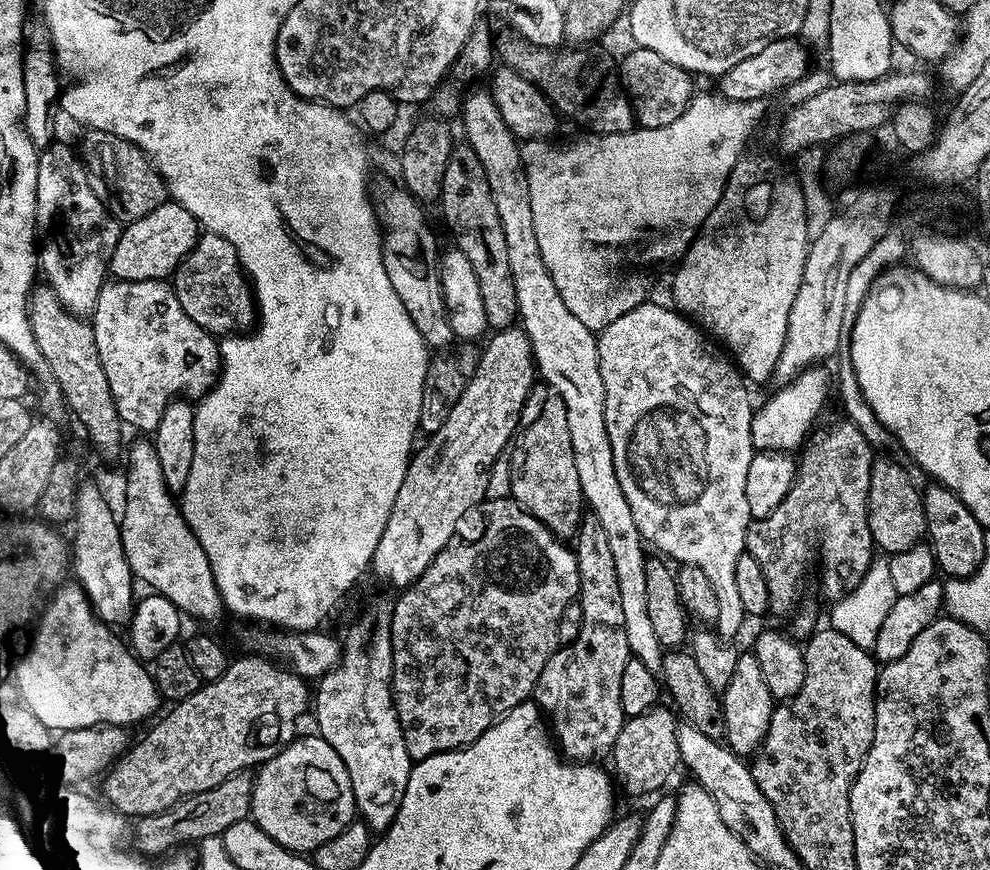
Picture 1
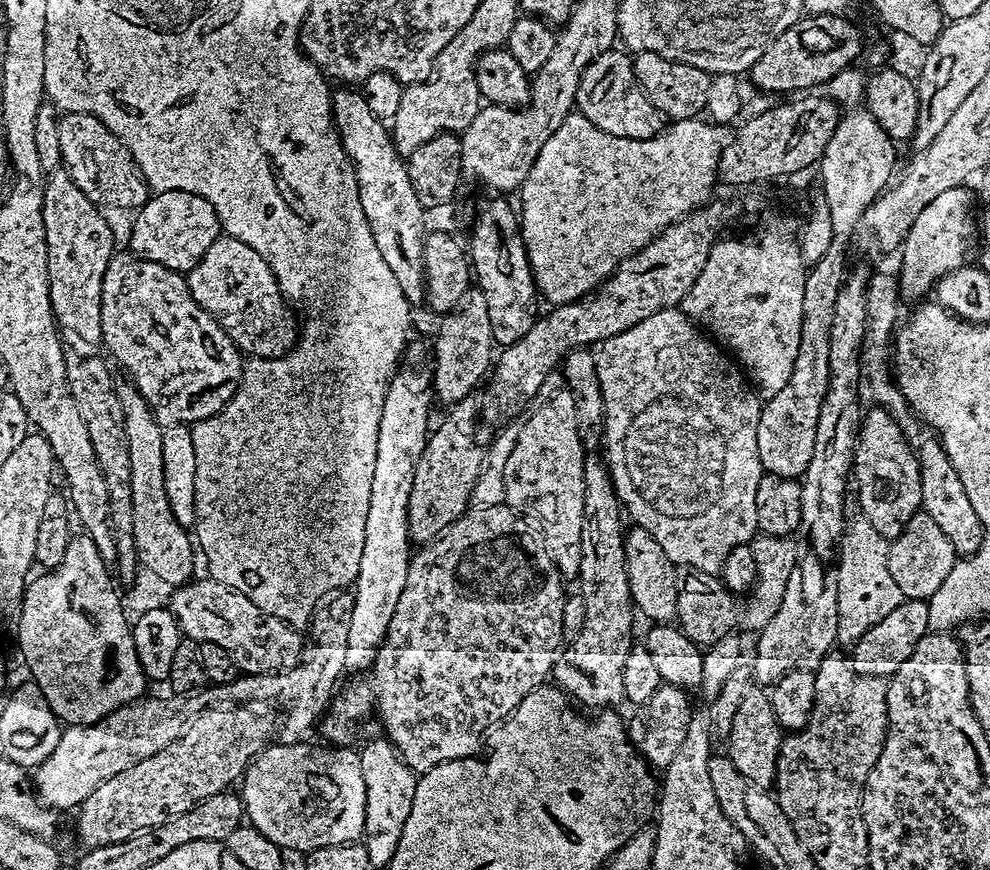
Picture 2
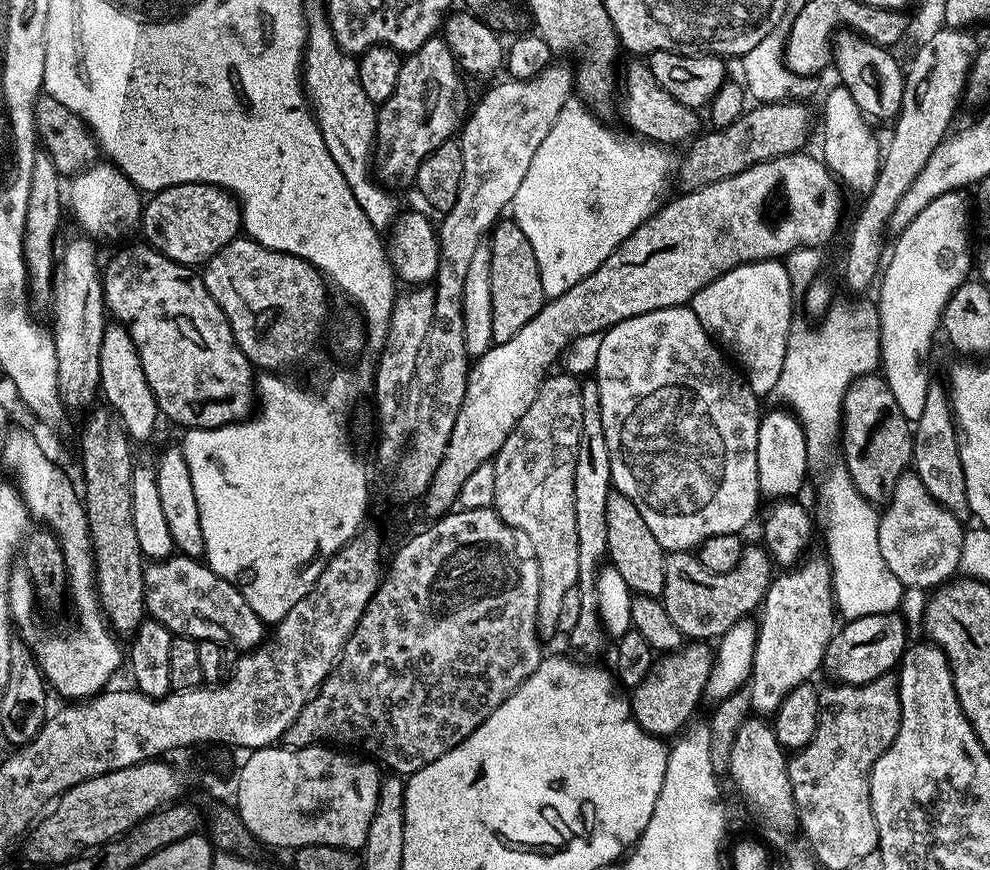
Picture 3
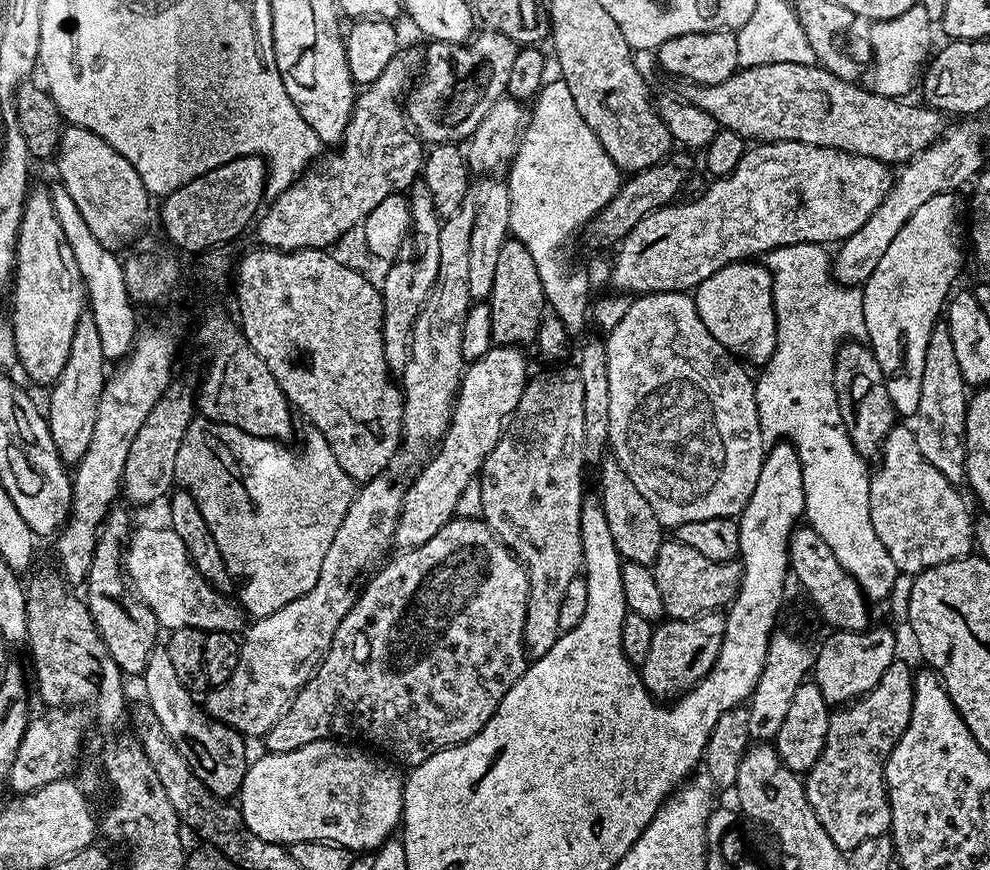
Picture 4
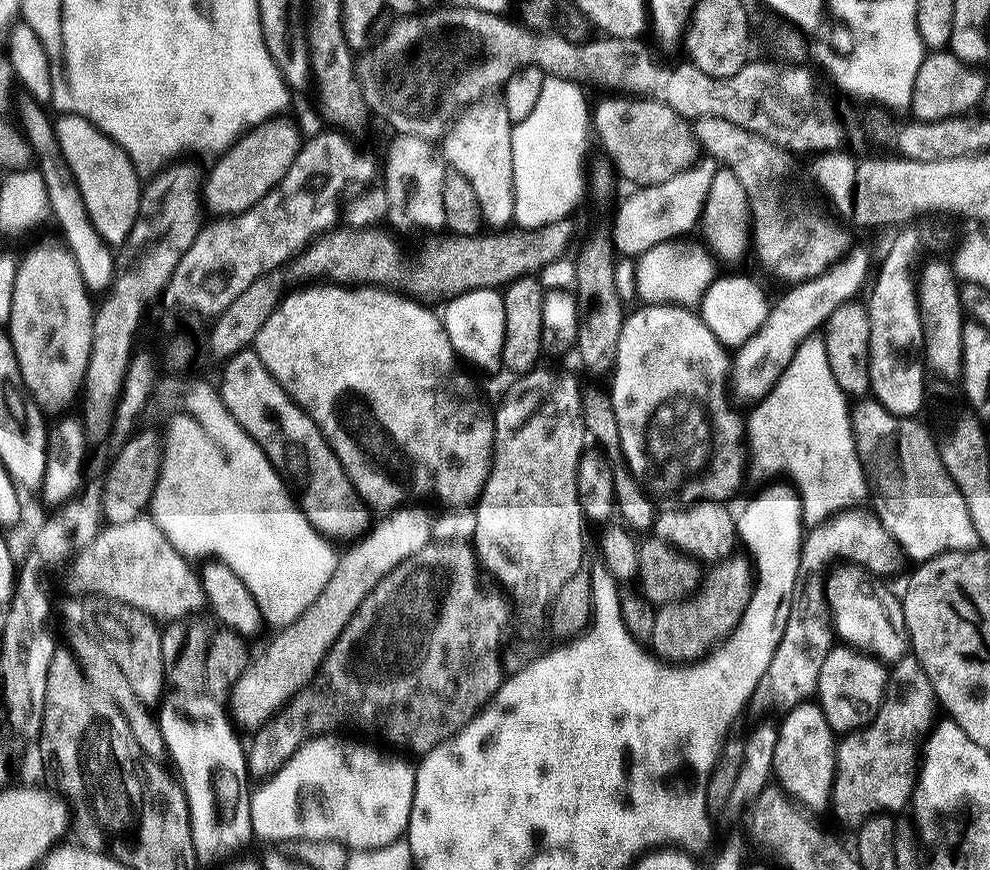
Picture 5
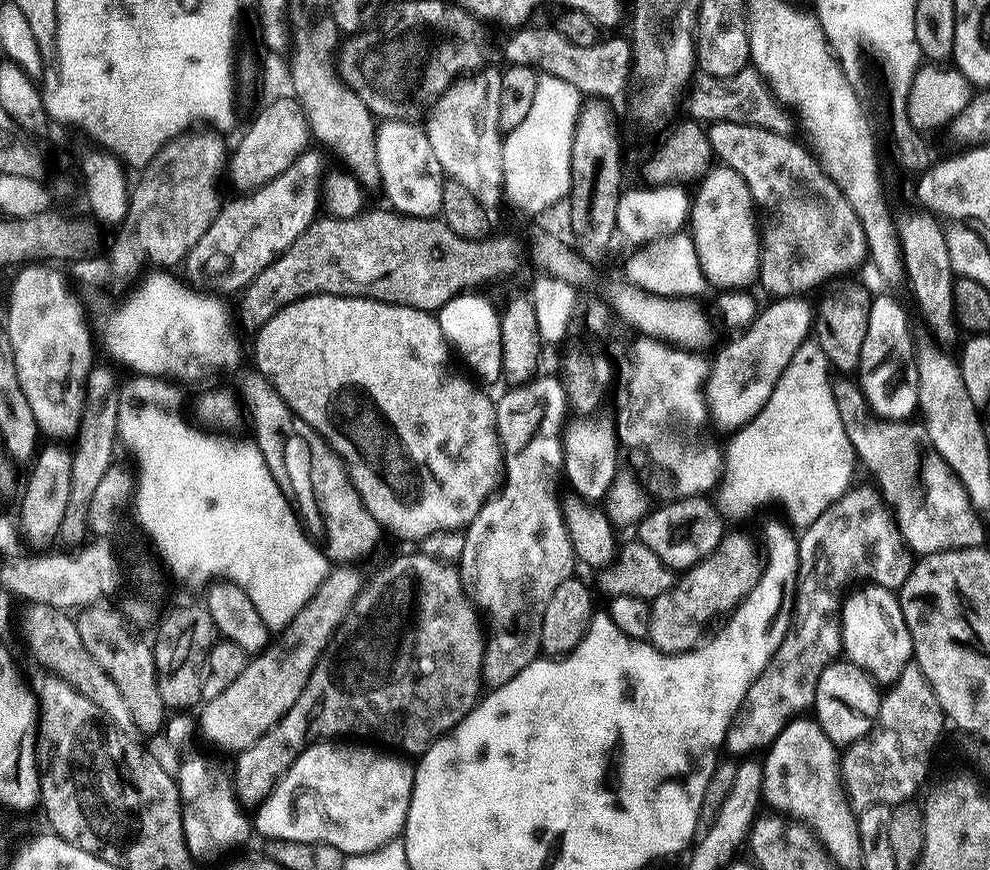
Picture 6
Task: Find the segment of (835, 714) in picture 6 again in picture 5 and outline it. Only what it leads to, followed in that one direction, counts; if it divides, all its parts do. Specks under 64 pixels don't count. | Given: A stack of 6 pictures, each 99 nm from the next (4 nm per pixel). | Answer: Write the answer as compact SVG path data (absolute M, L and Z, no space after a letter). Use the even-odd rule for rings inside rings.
M834 646L830 654L826 654L826 662L822 662L822 674L818 674L818 686L815 699L820 705L822 714L826 714L826 722L832 727L833 733L847 734L857 728L865 728L876 717L880 703L884 700L884 690L888 687L889 669L875 656L859 652L857 648Z

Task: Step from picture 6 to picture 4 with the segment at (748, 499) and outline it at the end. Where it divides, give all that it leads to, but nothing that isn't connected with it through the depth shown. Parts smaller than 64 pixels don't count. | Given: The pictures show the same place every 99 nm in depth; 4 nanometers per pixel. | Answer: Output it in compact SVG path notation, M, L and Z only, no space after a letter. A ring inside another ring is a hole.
M791 244L789 248L775 248L769 252L765 252L762 257L762 263L767 268L768 273L772 275L772 297L774 298L774 310L776 311L776 352L767 364L763 365L764 372L755 381L756 401L758 402L758 422L762 430L762 438L765 445L771 446L777 442L787 442L796 449L798 458L800 459L800 469L802 470L802 482L804 483L804 516L806 517L807 527L812 528L822 538L822 542L826 542L826 546L830 546L830 550L834 554L834 558L838 558L848 573L855 578L858 586L864 591L865 597L869 601L884 600L892 592L892 587L896 584L896 576L898 570L894 566L894 558L890 558L890 554L886 554L886 546L882 546L882 542L878 538L878 534L874 534L874 522L870 522L870 486L868 481L869 468L867 469L865 459L860 457L854 450L854 446L850 442L848 432L844 428L842 422L842 414L838 410L838 402L836 401L836 391L834 390L834 366L836 365L836 351L841 346L853 338L861 335L864 328L864 293L859 287L839 284L830 267L830 252L827 247L818 244Z

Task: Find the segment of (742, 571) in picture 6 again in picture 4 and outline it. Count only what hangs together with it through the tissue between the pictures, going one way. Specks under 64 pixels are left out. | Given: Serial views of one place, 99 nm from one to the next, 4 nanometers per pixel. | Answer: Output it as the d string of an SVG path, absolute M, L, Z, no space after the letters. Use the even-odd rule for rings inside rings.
M723 611L701 612L692 620L665 619L654 627L654 638L650 641L650 655L646 662L639 665L640 679L648 687L648 691L660 702L672 702L696 687L697 682L714 666L718 654L722 650L724 631L726 630L726 616Z

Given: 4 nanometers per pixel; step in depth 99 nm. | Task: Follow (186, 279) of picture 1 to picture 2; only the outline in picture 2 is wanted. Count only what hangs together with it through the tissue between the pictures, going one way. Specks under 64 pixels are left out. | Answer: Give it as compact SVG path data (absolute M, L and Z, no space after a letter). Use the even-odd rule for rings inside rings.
M222 234L202 254L198 266L188 271L186 279L194 302L220 323L241 353L263 358L285 356L292 349L298 335L297 317L292 317L293 309L280 293L262 254L246 246L246 242Z

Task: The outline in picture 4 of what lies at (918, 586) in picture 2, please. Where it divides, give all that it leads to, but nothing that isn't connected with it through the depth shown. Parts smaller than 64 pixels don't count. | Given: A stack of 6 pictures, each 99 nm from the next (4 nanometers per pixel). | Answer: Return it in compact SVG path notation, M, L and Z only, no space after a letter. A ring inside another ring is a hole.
M894 426L884 436L884 447L880 449L876 470L871 473L870 486L870 522L874 522L874 534L886 546L886 554L894 558L894 566L901 573L919 574L928 568L946 564L951 560L961 560L974 548L973 525L974 516L968 513L964 500L960 497L961 489L949 480L944 480L922 458L922 450L918 450L916 433L911 427Z

